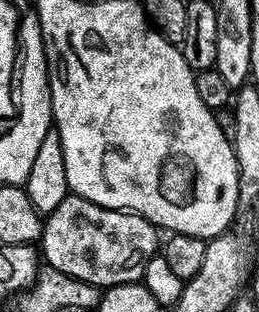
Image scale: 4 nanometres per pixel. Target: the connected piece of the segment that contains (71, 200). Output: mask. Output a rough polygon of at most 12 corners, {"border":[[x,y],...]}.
{"border":[[71,192],[45,266],[98,288],[144,279],[158,227]]}

